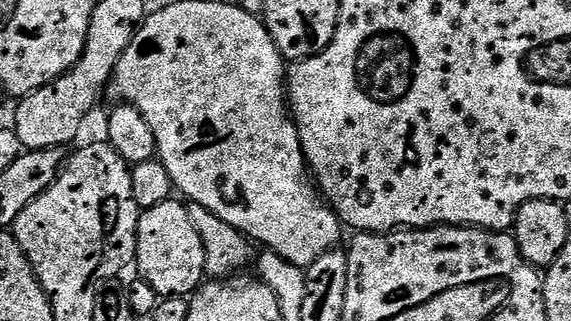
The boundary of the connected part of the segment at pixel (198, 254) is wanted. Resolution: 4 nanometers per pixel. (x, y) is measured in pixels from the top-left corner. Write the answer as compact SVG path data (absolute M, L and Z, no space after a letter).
M170 200L163 204L155 204L155 208L140 211L137 220L137 256L135 270L138 270L140 281L151 284L161 298L179 298L194 293L206 281L205 249L199 232L195 232L195 224L191 224L189 207L184 201Z

